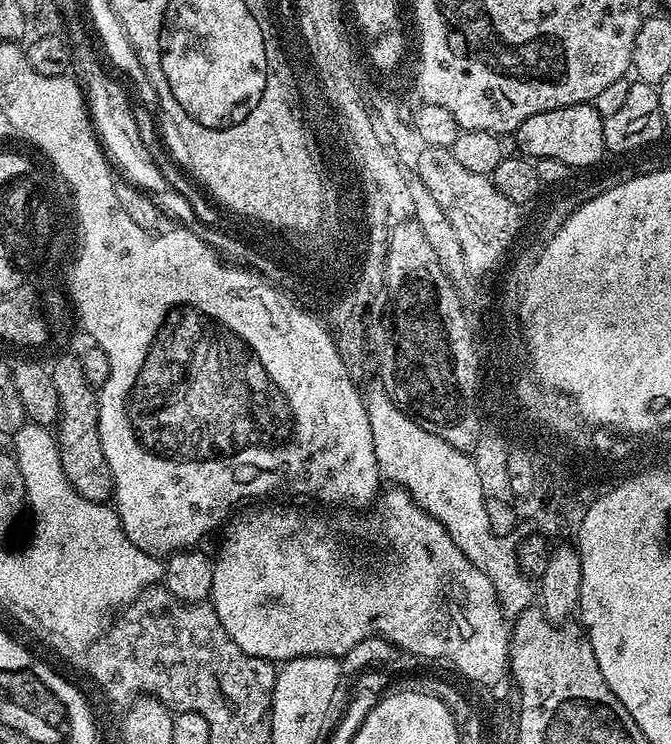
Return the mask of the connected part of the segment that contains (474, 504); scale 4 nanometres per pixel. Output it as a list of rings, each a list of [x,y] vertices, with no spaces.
[[[376,386],[366,392],[366,407],[370,418],[370,430],[374,438],[374,458],[378,462],[381,473],[387,479],[389,476],[393,485],[408,492],[413,502],[422,511],[428,512],[448,531],[448,537],[452,539],[454,546],[458,546],[458,550],[462,550],[465,558],[474,566],[478,566],[478,570],[482,570],[486,578],[490,578],[505,617],[515,618],[522,615],[527,608],[533,607],[534,584],[520,568],[517,550],[513,548],[512,540],[492,540],[492,536],[488,536],[488,520],[484,520],[484,507],[482,506],[485,494],[481,481],[478,479],[478,471],[475,470],[473,457],[467,451],[450,446],[450,442],[422,430],[422,426],[418,426],[416,420],[411,420],[389,398],[383,387]]]

